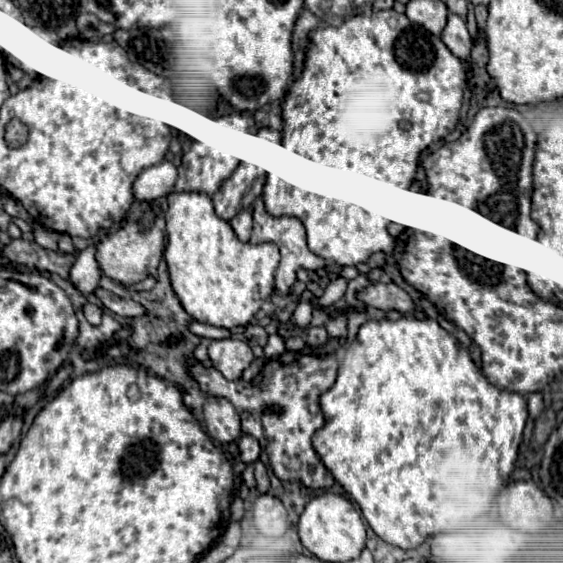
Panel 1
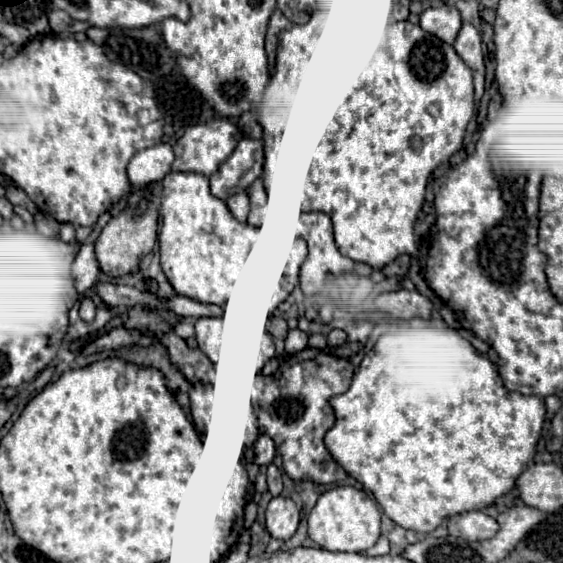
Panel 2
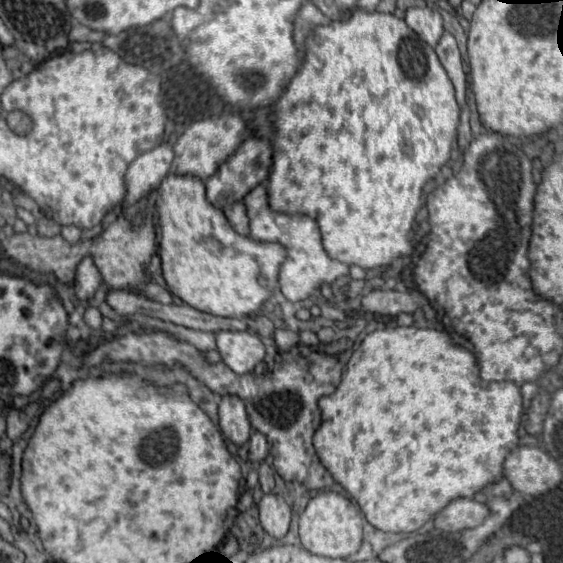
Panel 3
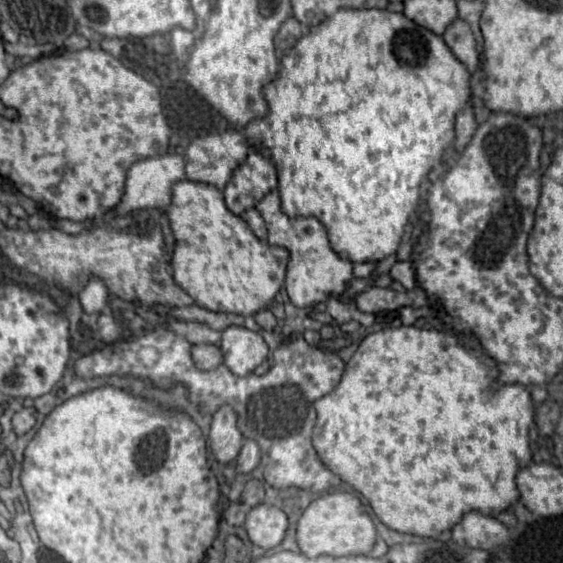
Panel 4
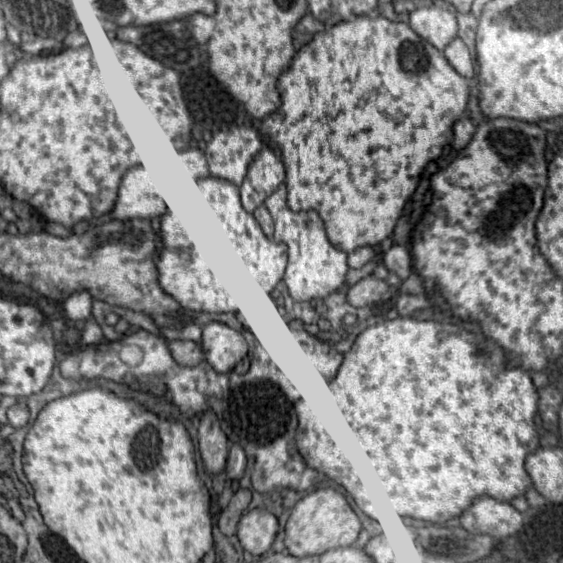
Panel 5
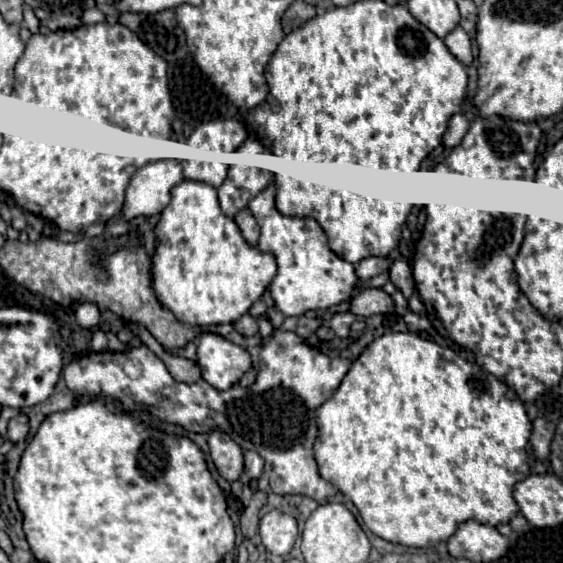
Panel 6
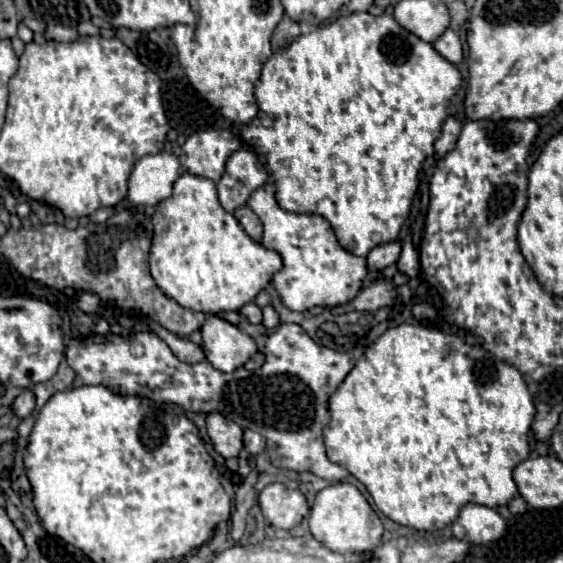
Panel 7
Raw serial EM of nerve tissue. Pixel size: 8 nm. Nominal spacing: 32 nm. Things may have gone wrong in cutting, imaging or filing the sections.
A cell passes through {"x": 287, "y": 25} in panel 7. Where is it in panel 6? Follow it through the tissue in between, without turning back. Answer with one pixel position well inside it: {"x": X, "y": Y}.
{"x": 301, "y": 12}

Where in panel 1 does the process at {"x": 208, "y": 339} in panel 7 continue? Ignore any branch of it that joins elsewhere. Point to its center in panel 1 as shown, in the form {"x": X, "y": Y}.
{"x": 232, "y": 357}

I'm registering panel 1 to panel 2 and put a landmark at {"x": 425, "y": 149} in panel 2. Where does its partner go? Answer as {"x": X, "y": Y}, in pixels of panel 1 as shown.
{"x": 414, "y": 131}

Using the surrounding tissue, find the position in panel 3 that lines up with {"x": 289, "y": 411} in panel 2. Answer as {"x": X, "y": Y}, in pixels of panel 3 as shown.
{"x": 281, "y": 411}

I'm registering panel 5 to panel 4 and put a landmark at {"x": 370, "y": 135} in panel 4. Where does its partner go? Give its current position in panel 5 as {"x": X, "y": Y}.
{"x": 372, "y": 132}

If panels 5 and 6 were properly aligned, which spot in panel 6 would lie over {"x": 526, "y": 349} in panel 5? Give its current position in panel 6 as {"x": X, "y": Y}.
{"x": 519, "y": 384}

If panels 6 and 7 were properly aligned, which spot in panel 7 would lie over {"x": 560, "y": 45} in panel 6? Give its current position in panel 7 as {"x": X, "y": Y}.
{"x": 555, "y": 43}

